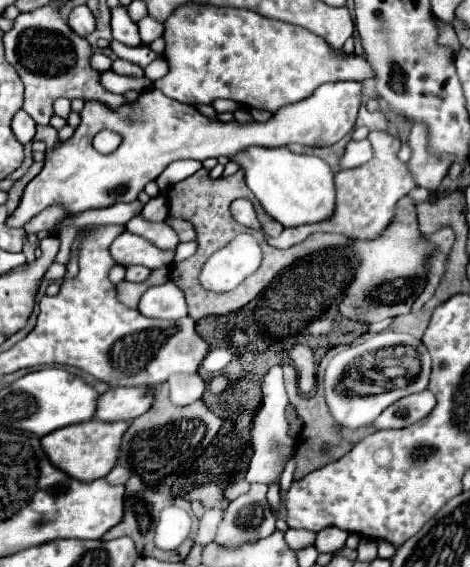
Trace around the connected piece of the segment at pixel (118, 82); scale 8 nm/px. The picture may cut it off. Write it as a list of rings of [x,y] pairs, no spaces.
[[[111,70],[99,72],[99,82],[103,84],[103,88],[107,88],[107,90],[111,90],[115,94],[123,94],[127,90],[139,90],[139,92],[143,92],[143,90],[147,90],[147,88],[153,86],[153,82],[149,78],[145,78],[145,76],[143,78],[119,76],[119,74],[111,72]]]

